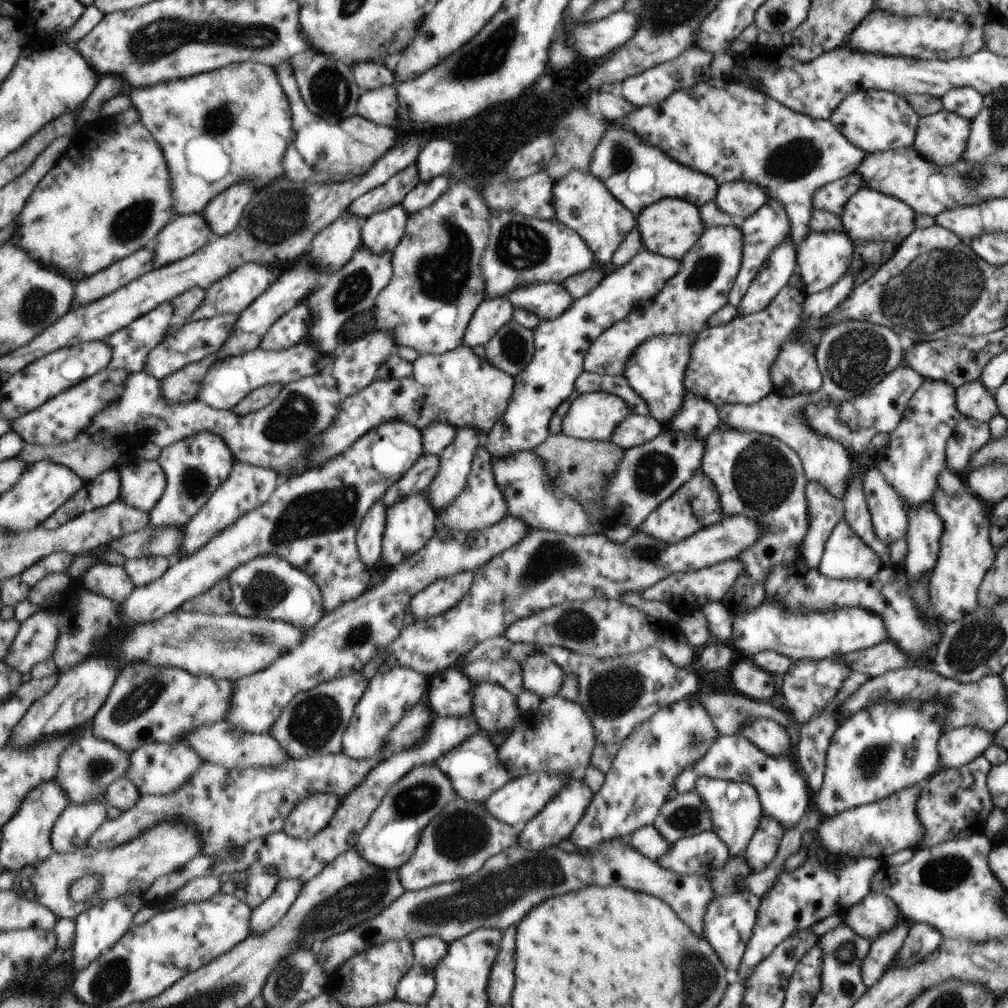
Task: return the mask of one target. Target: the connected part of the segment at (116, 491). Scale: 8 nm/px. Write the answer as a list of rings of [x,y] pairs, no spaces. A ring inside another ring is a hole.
[[[117,468],[109,469],[88,482],[86,487],[93,508],[100,509],[120,499],[122,476]]]

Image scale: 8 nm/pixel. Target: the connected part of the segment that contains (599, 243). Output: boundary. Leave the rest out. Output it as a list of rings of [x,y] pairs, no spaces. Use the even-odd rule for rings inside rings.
[[[569,171],[554,181],[552,207],[555,208],[554,220],[573,229],[583,239],[587,248],[594,254],[596,263],[607,268],[613,252],[624,236],[634,228],[635,217],[589,172]]]

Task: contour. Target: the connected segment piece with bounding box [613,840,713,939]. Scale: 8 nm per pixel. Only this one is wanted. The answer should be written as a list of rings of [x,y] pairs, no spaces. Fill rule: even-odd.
[[[625,840],[621,844],[623,844],[625,862],[621,862],[621,864],[617,864],[617,868],[613,868],[615,882],[623,884],[625,888],[658,897],[659,900],[666,902],[678,915],[679,920],[683,921],[683,924],[686,924],[696,937],[703,939],[702,920],[705,918],[706,908],[713,898],[709,881],[703,875],[698,874],[676,875],[655,862],[651,862],[651,866],[649,866],[649,859],[642,853],[635,854],[635,852],[627,850]]]

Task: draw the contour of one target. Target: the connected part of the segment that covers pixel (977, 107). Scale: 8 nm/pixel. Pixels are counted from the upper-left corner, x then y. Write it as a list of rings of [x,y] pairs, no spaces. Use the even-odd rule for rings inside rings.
[[[971,87],[951,89],[941,97],[943,109],[958,113],[969,122],[979,116],[983,108],[983,99],[983,96]]]

